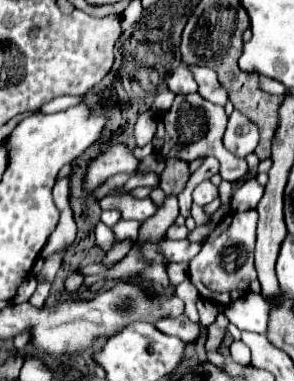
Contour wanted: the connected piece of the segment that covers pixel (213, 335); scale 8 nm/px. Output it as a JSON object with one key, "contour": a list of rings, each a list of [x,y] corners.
{"contour":[[[220,312],[214,320],[214,324],[208,326],[208,340],[206,340],[206,350],[208,352],[216,352],[224,334],[226,334],[226,326],[228,326],[228,318]]]}

